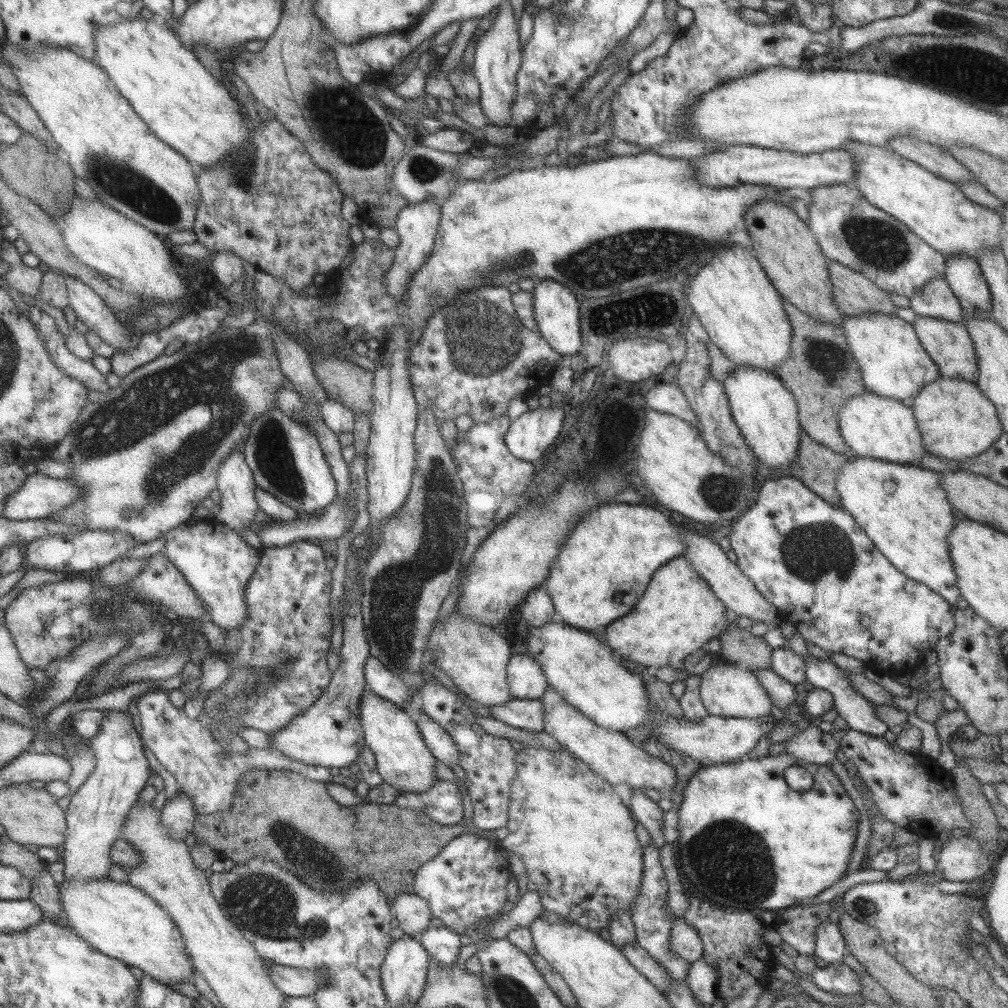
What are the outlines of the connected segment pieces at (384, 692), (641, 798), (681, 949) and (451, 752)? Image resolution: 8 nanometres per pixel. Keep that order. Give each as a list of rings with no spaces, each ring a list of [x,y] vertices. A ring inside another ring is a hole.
[[[369,656],[363,667],[366,689],[398,706],[411,699],[413,694],[408,692],[406,684],[389,673],[375,658]]]
[[[631,788],[629,810],[634,820],[640,822],[646,828],[652,844],[660,849],[666,843],[662,835],[664,812],[657,807],[656,802],[636,790],[637,788]]]
[[[677,918],[671,926],[668,942],[670,950],[679,958],[692,963],[701,956],[702,944],[698,932],[692,926],[685,924],[682,918]]]
[[[423,712],[419,717],[415,718],[415,722],[425,747],[431,751],[435,760],[449,767],[453,766],[453,764],[458,764],[458,750],[449,734],[443,731],[443,728],[439,727],[436,722],[433,722]]]

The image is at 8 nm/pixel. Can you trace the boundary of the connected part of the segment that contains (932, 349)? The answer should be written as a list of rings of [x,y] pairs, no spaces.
[[[916,316],[912,327],[920,345],[938,368],[940,376],[951,380],[958,378],[976,384],[978,377],[976,352],[973,341],[963,324],[929,316]]]

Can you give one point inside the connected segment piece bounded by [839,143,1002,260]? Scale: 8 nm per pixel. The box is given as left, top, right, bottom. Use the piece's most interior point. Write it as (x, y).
(936, 211)

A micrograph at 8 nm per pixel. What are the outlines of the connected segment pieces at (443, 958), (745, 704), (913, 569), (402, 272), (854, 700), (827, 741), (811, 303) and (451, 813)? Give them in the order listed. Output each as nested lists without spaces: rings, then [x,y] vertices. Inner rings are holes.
[[[443,924],[436,928],[430,925],[421,932],[421,946],[432,960],[443,965],[453,965],[459,954],[459,935],[445,928]]]
[[[729,663],[709,666],[699,675],[700,699],[709,715],[755,719],[774,713],[771,699],[751,671]]]
[[[867,456],[848,459],[838,472],[835,488],[842,508],[863,529],[875,548],[907,578],[924,584],[945,603],[956,604],[960,597],[957,589],[956,574],[949,556],[948,536],[957,519],[953,518],[953,507],[948,501],[941,484],[941,475],[937,471],[919,466],[883,462]]]
[[[423,201],[415,204],[405,205],[396,218],[394,230],[398,234],[398,246],[393,250],[393,262],[385,273],[384,283],[386,291],[400,303],[400,296],[404,293],[404,286],[413,274],[433,251],[436,239],[436,230],[441,220],[441,209],[433,201]]]
[[[812,656],[803,659],[803,664],[805,664],[806,681],[814,687],[829,692],[833,699],[832,708],[837,712],[839,718],[847,722],[848,729],[875,737],[884,736],[888,727],[880,718],[877,718],[874,704],[853,688],[851,681],[843,670],[837,668],[828,660],[819,660]]]
[[[815,726],[795,733],[785,743],[786,753],[809,763],[824,764],[835,758],[835,752],[840,748],[835,736],[821,732]]]
[[[762,198],[746,210],[744,221],[754,255],[782,300],[790,302],[817,322],[841,326],[843,315],[832,299],[832,282],[828,273],[830,260],[823,256],[815,236],[789,204]]]
[[[436,780],[425,792],[404,792],[394,802],[401,808],[425,813],[431,820],[445,826],[457,824],[463,817],[461,794],[452,782]]]

